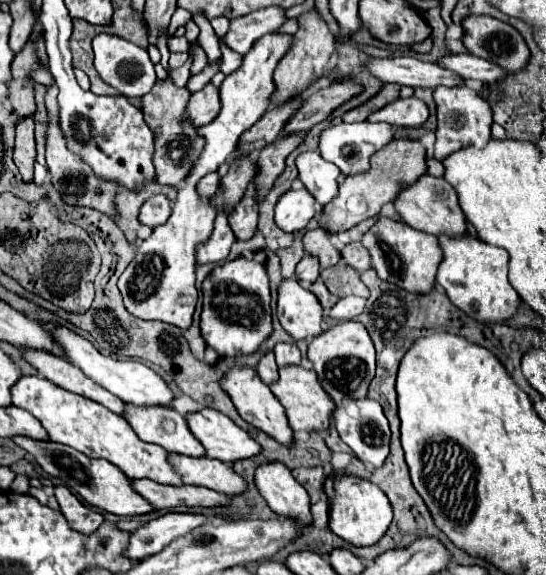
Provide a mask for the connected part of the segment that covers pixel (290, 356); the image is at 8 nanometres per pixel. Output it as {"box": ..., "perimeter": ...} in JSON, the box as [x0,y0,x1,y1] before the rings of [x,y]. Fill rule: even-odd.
{"box":[274,343,302,367],"perimeter":[[[278,343],[274,347],[274,353],[276,353],[276,363],[280,367],[286,367],[286,365],[298,365],[302,355],[300,355],[300,349],[294,345],[294,343]]]}

